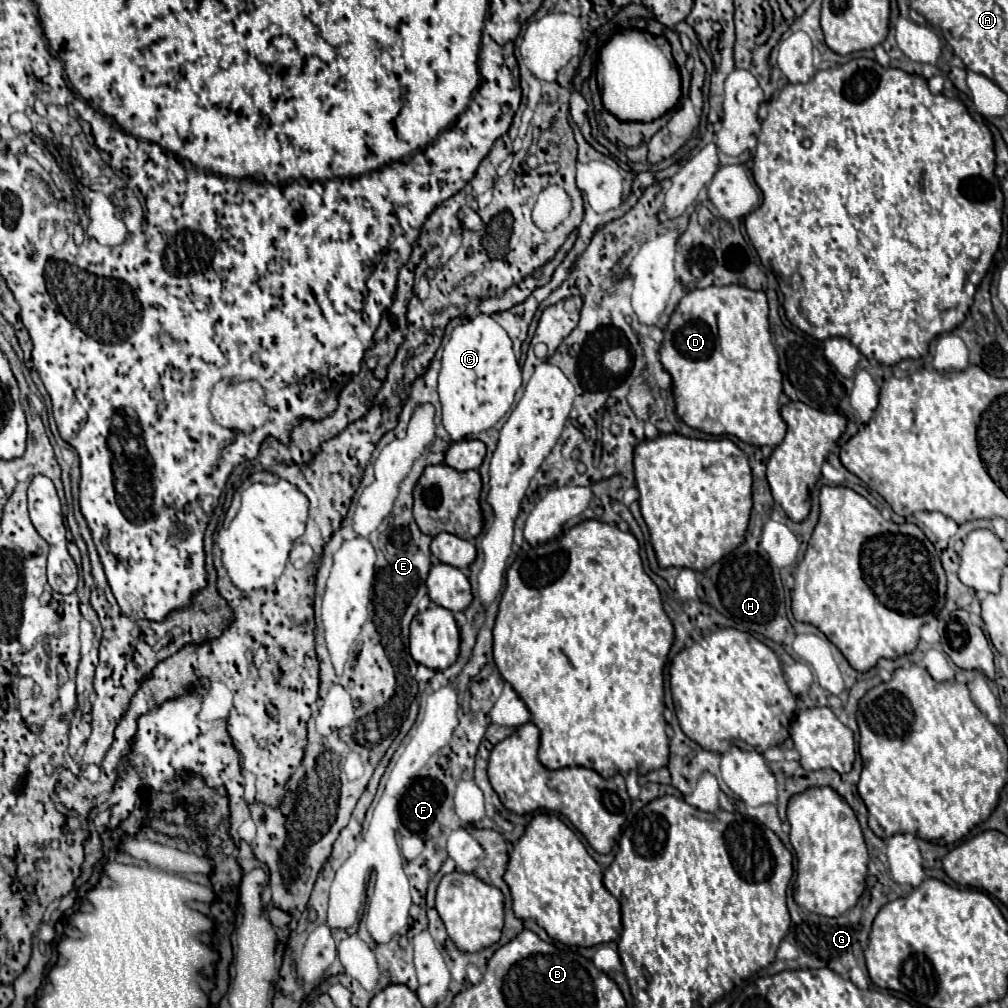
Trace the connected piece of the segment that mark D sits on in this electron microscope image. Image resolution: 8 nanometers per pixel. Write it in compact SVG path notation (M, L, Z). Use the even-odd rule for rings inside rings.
M728 284L728 286L708 286L708 288L696 288L692 292L688 292L676 306L676 310L672 312L666 328L664 328L664 340L660 346L660 362L664 366L664 370L672 376L672 394L674 394L674 402L676 402L676 414L692 428L714 434L714 436L722 436L722 434L730 434L740 438L742 442L754 444L754 446L778 446L784 436L786 436L786 422L780 416L780 404L778 404L778 396L782 392L782 374L778 370L778 354L776 348L770 340L770 324L768 324L768 302L766 302L766 294L764 292L756 292L750 290L746 286L740 284Z

